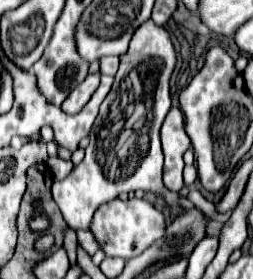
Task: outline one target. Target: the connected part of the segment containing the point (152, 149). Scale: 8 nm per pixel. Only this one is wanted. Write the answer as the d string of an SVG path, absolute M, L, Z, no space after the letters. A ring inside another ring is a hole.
M147 20L143 22L131 42L125 54L121 54L121 66L119 72L114 77L114 83L107 98L101 104L99 118L93 124L93 130L89 134L89 146L85 148L85 158L79 166L75 166L67 178L61 182L53 182L53 198L63 214L63 220L69 228L73 230L89 230L91 220L95 210L101 204L107 204L115 200L123 192L135 192L135 190L145 190L145 192L161 192L165 196L165 202L173 208L177 208L177 198L179 194L169 192L163 186L163 152L161 152L161 142L159 142L159 128L171 108L171 96L169 96L169 78L175 68L175 50L171 44L171 38L165 28L157 26L155 22Z

